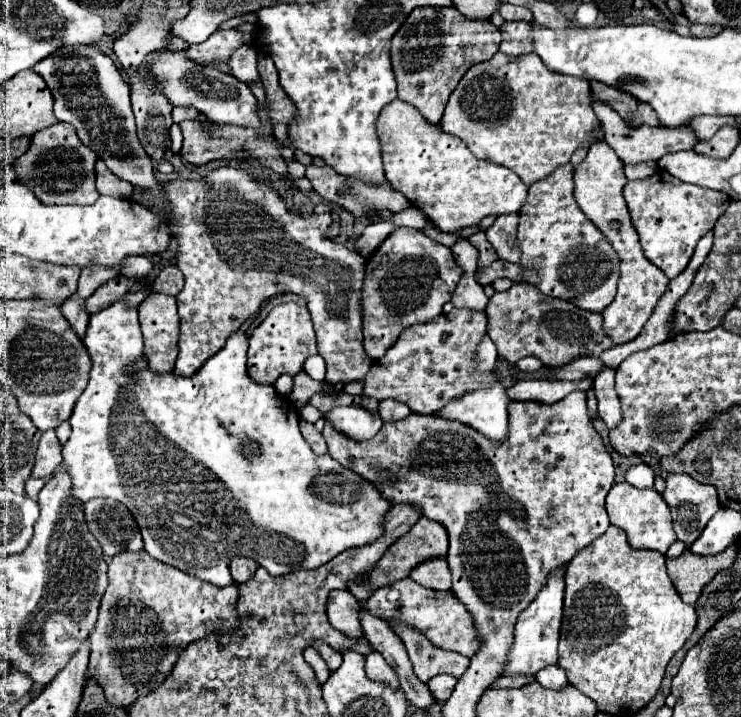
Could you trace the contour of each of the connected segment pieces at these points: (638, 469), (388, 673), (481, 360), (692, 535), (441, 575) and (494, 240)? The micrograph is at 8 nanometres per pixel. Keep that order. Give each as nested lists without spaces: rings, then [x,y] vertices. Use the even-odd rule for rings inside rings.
[[[639,464],[627,470],[627,482],[633,484],[635,488],[653,488],[655,480],[655,470],[647,464]]]
[[[371,652],[369,656],[367,656],[367,664],[365,664],[365,668],[367,668],[367,676],[369,678],[373,678],[373,680],[377,680],[377,682],[385,682],[385,684],[391,684],[393,688],[397,688],[399,686],[399,682],[397,682],[397,674],[391,670],[391,666],[381,658],[381,654],[377,654],[377,652]]]
[[[489,336],[483,338],[483,342],[481,342],[481,346],[479,346],[477,354],[475,354],[475,362],[477,362],[477,366],[479,366],[481,372],[487,372],[487,370],[491,370],[495,366],[495,362],[497,362],[497,350],[495,350],[493,342],[489,340]]]
[[[669,474],[667,476],[667,488],[663,492],[665,502],[671,508],[671,518],[673,518],[673,530],[677,534],[677,540],[681,540],[687,548],[701,536],[705,530],[707,522],[711,516],[719,510],[719,500],[717,500],[717,490],[713,486],[699,484],[697,480],[689,478],[687,474]]]
[[[431,558],[427,562],[417,564],[409,577],[425,588],[438,591],[448,591],[452,584],[451,573],[445,558]]]
[[[503,214],[495,220],[491,228],[485,230],[487,240],[497,250],[499,258],[505,258],[507,262],[519,262],[521,252],[517,246],[517,214]]]

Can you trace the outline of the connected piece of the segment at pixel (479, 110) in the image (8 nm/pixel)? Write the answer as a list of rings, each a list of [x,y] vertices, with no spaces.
[[[497,52],[489,62],[473,66],[459,86],[451,94],[445,114],[441,118],[441,130],[461,138],[467,148],[479,158],[513,170],[523,184],[531,186],[551,174],[557,166],[569,162],[571,154],[589,138],[599,120],[591,108],[589,80],[563,76],[545,68],[537,54],[507,56]]]

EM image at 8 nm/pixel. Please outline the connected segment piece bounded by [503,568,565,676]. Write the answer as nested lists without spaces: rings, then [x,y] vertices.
[[[559,568],[549,576],[549,582],[541,588],[533,604],[525,608],[515,624],[515,642],[509,652],[509,660],[505,664],[505,676],[511,674],[537,674],[541,668],[557,664],[559,654],[557,654],[557,644],[559,644],[559,628],[561,628],[561,616],[563,616],[563,590],[565,590],[565,580],[563,574],[565,570]]]

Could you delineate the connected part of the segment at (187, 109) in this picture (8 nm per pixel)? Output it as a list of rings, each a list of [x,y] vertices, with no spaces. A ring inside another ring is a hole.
[[[179,106],[179,108],[173,110],[173,120],[175,122],[183,122],[183,120],[189,120],[189,118],[199,118],[195,108],[191,108],[191,106]]]

